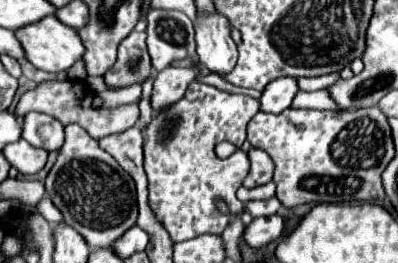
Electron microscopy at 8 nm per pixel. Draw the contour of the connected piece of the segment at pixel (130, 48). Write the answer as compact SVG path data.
M131 31L119 45L117 63L103 75L107 85L127 87L143 83L151 75L151 59L145 45L145 33Z

